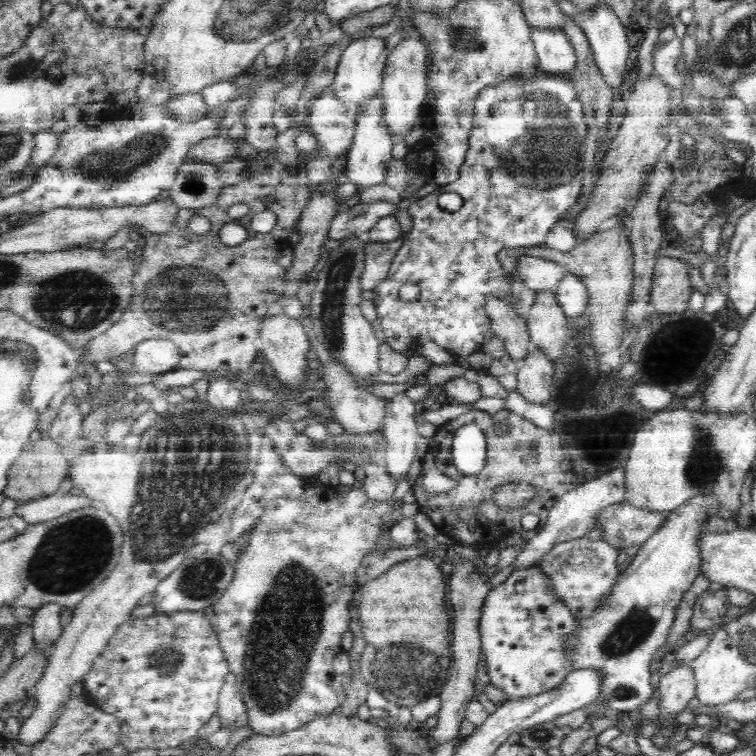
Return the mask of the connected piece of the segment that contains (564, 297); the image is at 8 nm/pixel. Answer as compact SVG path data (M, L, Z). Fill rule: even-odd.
M566 272L557 286L557 299L567 317L584 314L589 301L586 285L580 277Z

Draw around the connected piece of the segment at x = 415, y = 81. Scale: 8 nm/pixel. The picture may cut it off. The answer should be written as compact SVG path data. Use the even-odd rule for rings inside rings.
M417 29L413 31L416 35L411 38L402 39L394 49L389 52L386 66L383 72L383 83L381 87L382 101L384 101L384 118L390 132L393 135L406 136L411 128L417 124L417 116L421 113L422 102L426 96L426 56L427 48L425 42L419 38Z

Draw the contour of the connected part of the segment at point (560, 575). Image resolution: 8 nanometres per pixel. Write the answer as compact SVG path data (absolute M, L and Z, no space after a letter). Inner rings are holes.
M578 537L555 544L537 564L542 573L550 577L554 597L570 609L572 616L585 617L594 614L596 607L601 605L601 598L610 594L613 583L620 574L616 564L619 549L610 546L603 540L590 540Z

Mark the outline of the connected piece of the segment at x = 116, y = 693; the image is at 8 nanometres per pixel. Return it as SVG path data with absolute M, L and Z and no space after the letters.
M179 610L122 622L107 640L106 648L94 659L82 682L84 694L89 696L91 703L122 722L118 744L122 744L126 752L142 748L149 755L157 755L160 748L180 746L196 736L198 730L217 714L219 692L228 674L225 652L209 619L202 612Z

